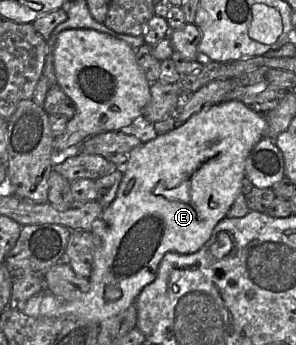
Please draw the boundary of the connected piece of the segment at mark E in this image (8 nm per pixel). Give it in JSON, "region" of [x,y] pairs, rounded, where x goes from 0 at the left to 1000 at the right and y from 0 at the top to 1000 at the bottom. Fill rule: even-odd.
{"region":[[[750,293],[736,301],[686,313],[676,325],[645,336],[622,359],[564,386],[537,388],[520,403],[493,414],[480,414],[466,426],[453,429],[439,441],[432,467],[416,484],[416,513],[402,533],[389,577],[368,597],[351,603],[348,617],[318,646],[307,667],[318,701],[318,748],[314,780],[301,806],[307,823],[304,841],[270,864],[247,872],[209,870],[176,849],[149,843],[105,861],[84,875],[68,875],[57,896],[84,913],[111,919],[301,928],[328,939],[419,904],[446,881],[459,878],[459,870],[483,835],[527,809],[537,765],[561,733],[588,730],[615,739],[652,736],[676,725],[709,693],[726,655],[767,626],[767,617],[784,600],[794,577],[811,562],[814,536],[828,513],[831,464],[858,423],[885,400],[899,397],[899,377],[902,351],[895,330],[861,325],[811,293]]]}

